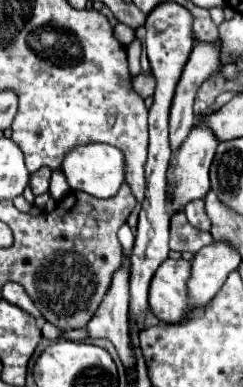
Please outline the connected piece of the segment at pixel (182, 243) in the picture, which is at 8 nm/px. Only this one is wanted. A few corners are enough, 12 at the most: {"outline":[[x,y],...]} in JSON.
{"outline":[[184,211],[170,221],[170,250],[196,253],[212,243],[210,232],[194,229]]}

